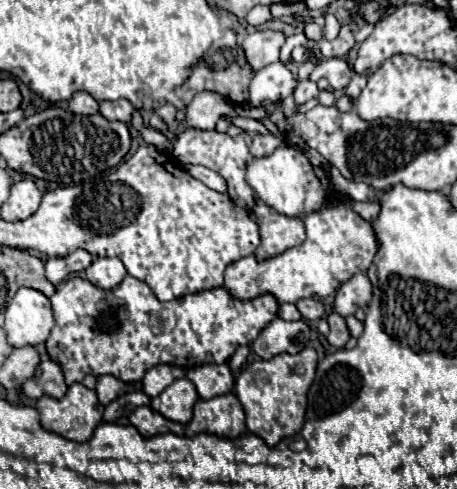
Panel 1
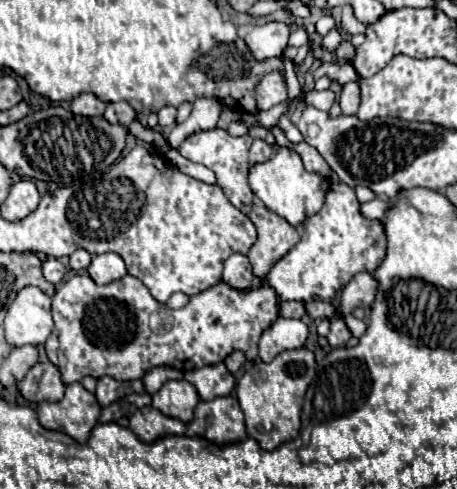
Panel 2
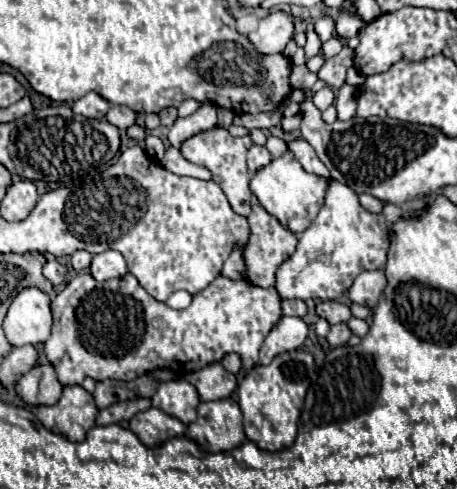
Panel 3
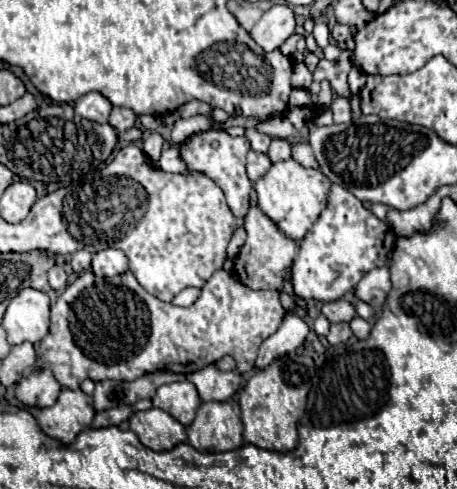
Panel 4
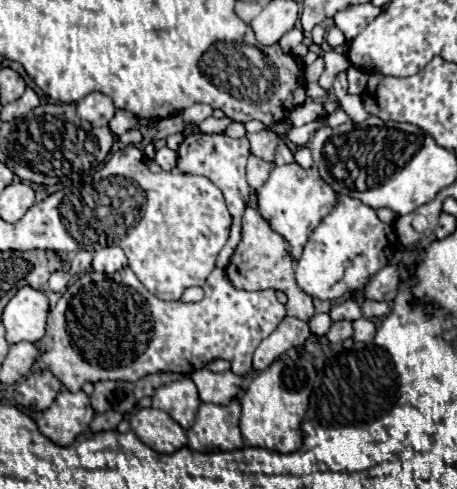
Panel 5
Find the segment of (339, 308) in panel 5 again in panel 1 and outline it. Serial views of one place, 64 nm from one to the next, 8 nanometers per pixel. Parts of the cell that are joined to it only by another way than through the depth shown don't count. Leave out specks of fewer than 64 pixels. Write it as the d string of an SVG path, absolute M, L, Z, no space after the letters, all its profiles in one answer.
M316 298L298 300L296 306L298 306L298 310L302 312L302 316L308 318L308 320L316 320L316 318L326 316L326 306L324 306L320 300L316 300Z

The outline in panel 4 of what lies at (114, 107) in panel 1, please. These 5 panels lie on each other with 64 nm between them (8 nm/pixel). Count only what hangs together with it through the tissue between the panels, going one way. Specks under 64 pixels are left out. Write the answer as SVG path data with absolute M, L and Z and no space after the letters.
M112 108L112 114L110 114L110 126L122 134L124 130L132 128L136 122L136 114L130 110L130 108Z

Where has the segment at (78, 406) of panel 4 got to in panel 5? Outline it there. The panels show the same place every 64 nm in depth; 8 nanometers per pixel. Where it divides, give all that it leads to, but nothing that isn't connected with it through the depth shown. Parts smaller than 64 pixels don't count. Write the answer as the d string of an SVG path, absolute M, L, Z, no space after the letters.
M62 390L48 410L36 414L36 424L54 444L70 446L78 434L88 430L92 418L94 410L84 392Z

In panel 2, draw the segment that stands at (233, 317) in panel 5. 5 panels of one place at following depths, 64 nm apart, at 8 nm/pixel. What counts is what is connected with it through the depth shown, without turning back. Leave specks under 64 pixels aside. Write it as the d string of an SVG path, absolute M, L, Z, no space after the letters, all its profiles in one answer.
M76 274L64 286L60 286L52 296L54 330L46 340L46 354L50 362L60 370L64 384L82 382L84 376L94 376L94 378L112 376L116 380L136 380L142 378L144 372L156 366L170 366L180 372L186 372L194 368L204 368L208 364L218 364L234 350L244 352L248 360L256 360L258 340L262 332L274 324L278 312L280 312L280 302L270 286L236 290L220 280L220 284L214 284L212 288L192 296L190 302L180 310L170 310L166 306L164 314L164 306L158 300L154 300L154 296L146 290L146 286L138 278L130 274L104 286L92 282L88 274Z

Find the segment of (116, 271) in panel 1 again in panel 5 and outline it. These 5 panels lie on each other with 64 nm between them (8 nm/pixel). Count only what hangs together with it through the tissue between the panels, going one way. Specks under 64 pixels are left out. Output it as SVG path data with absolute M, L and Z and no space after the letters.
M108 246L108 248L102 248L94 254L94 262L92 262L92 268L96 272L104 272L104 274L114 274L116 270L124 268L128 264L128 258L124 254L122 248L118 246Z

